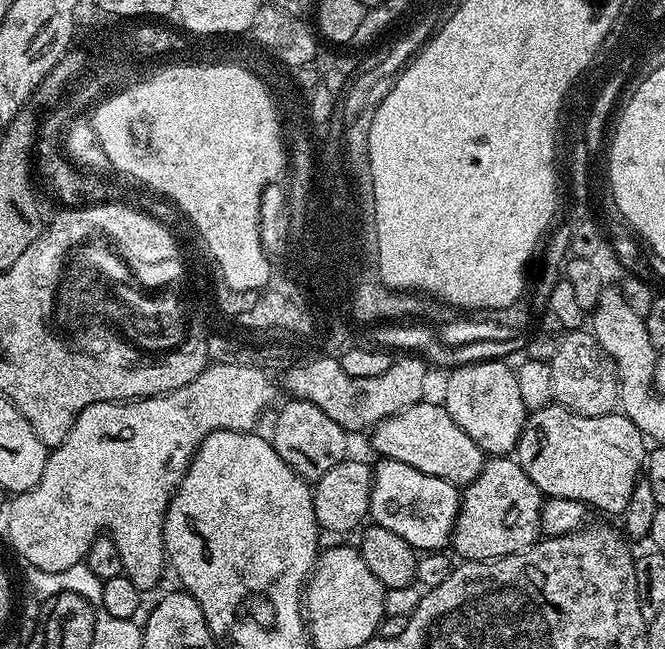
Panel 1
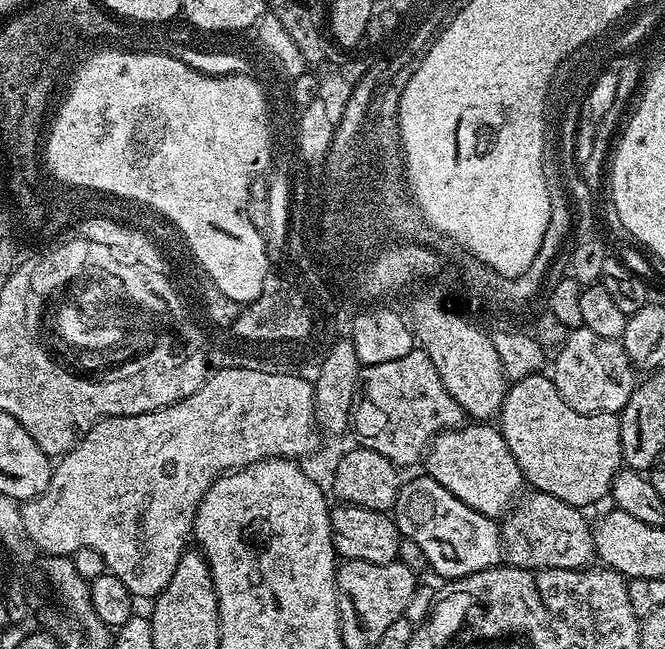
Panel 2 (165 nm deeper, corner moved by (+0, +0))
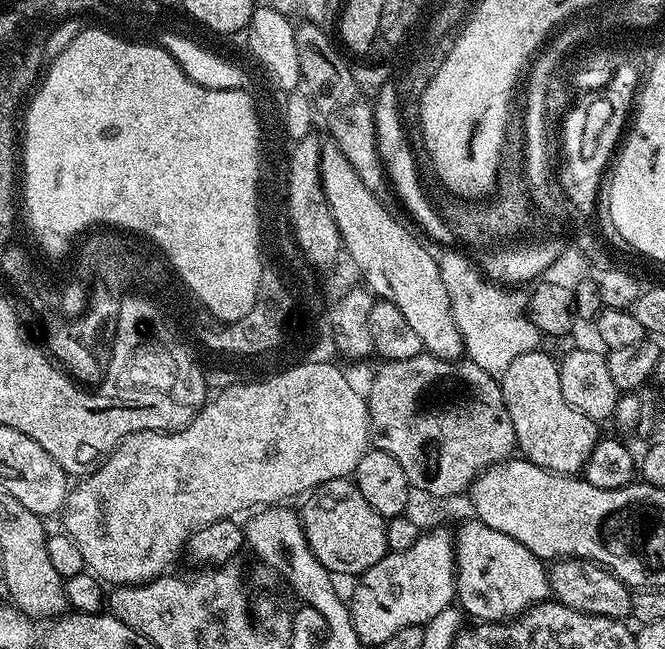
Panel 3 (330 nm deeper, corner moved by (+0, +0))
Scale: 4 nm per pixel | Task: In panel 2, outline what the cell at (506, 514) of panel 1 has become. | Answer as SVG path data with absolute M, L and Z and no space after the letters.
M532 490L529 493L528 497L525 495L503 517L500 524L500 543L507 563L513 568L537 568L538 570L547 568L574 570L575 568L589 567L597 559L597 555L590 520L588 524L587 518L580 513L583 511L577 505L562 502L562 498L554 498L545 492Z

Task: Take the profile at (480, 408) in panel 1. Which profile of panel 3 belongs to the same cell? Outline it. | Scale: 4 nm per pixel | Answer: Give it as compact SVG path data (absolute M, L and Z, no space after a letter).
M324 142L321 148L321 182L324 184L326 202L334 214L340 231L343 248L352 264L370 289L373 297L389 300L406 314L406 322L422 338L425 349L443 360L459 360L465 355L462 334L452 317L450 298L442 282L440 266L428 248L415 247L403 223L399 224L387 212L385 201L379 200L362 182L346 162L346 154L336 143Z

